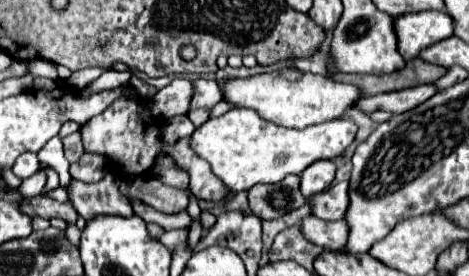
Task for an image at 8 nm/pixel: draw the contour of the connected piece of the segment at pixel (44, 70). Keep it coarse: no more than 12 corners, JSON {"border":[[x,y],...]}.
{"border":[[31,60],[29,76],[57,78],[57,66],[49,60]]}

